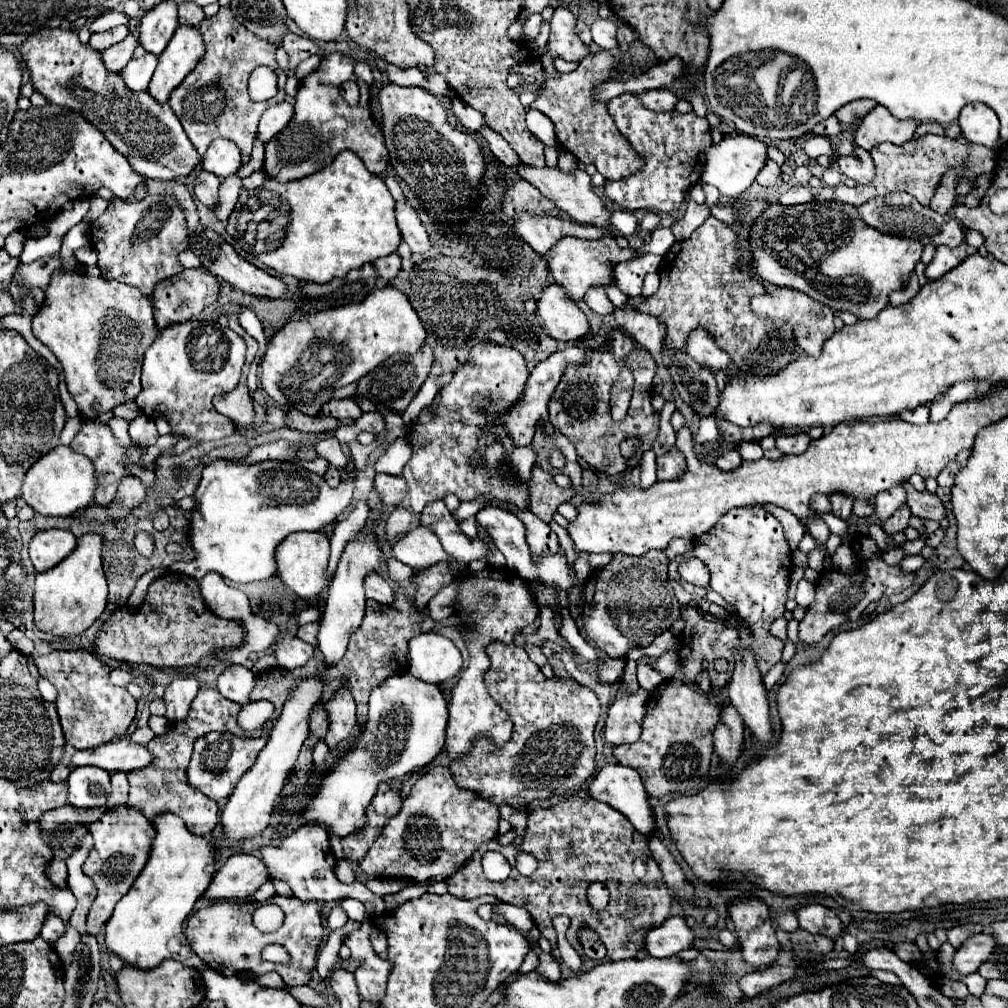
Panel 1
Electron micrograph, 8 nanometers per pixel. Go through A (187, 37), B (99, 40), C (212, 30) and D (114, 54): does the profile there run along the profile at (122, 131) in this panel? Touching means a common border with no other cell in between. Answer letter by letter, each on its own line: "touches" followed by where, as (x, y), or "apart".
A: touches (154, 98)
B: touches (93, 47)
C: touches (184, 130)
D: touches (105, 65)

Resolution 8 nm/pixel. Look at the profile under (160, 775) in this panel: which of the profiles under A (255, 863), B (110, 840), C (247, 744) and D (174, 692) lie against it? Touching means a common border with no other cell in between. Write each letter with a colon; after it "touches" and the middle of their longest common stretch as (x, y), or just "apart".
A: apart
B: touches (140, 811)
C: touches (192, 754)
D: touches (189, 706)

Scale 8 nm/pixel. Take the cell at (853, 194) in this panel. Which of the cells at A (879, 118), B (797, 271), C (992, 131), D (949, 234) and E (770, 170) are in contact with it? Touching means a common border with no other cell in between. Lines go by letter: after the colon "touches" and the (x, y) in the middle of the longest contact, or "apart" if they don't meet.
A: touches (891, 143)
B: touches (844, 203)
C: touches (977, 143)
D: touches (895, 191)
E: apart

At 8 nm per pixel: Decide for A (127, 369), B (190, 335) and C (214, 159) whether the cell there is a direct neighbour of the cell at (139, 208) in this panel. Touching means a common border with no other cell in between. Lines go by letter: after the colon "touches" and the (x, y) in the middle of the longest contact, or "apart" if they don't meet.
A: touches (127, 283)
B: apart
C: apart

